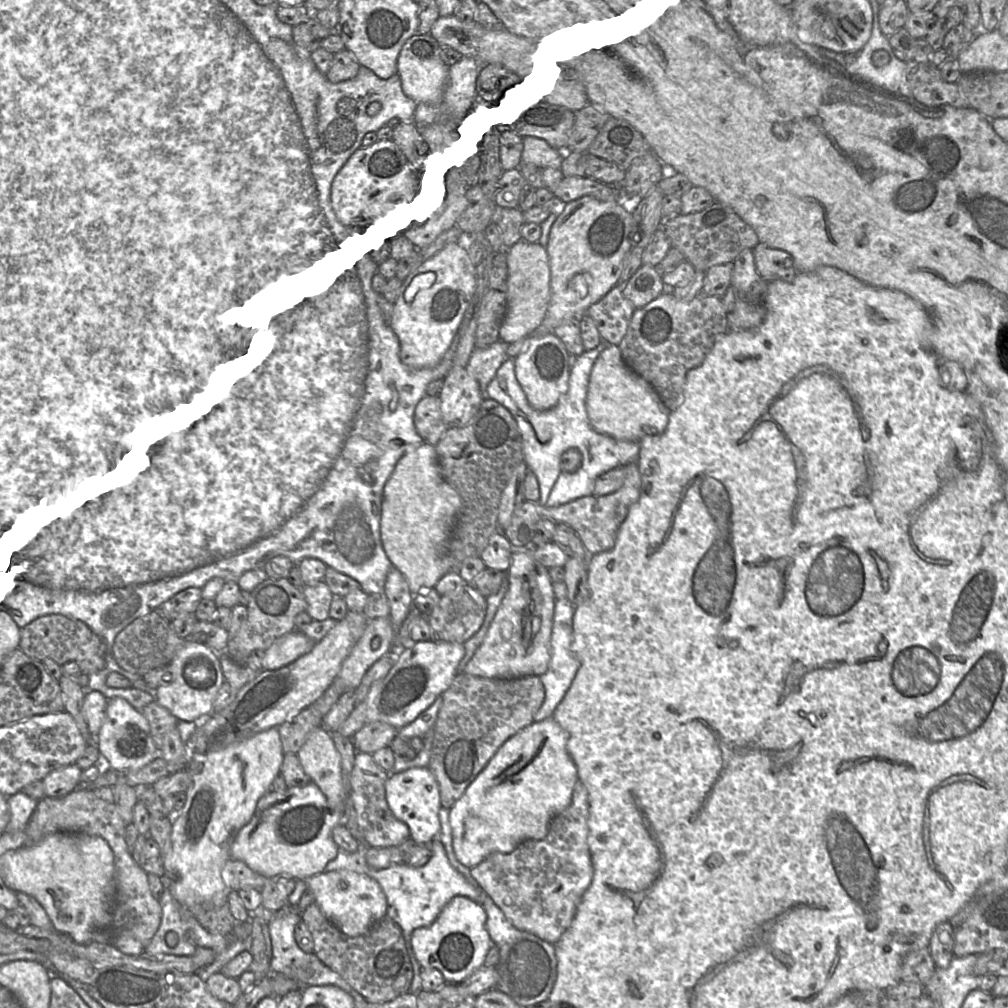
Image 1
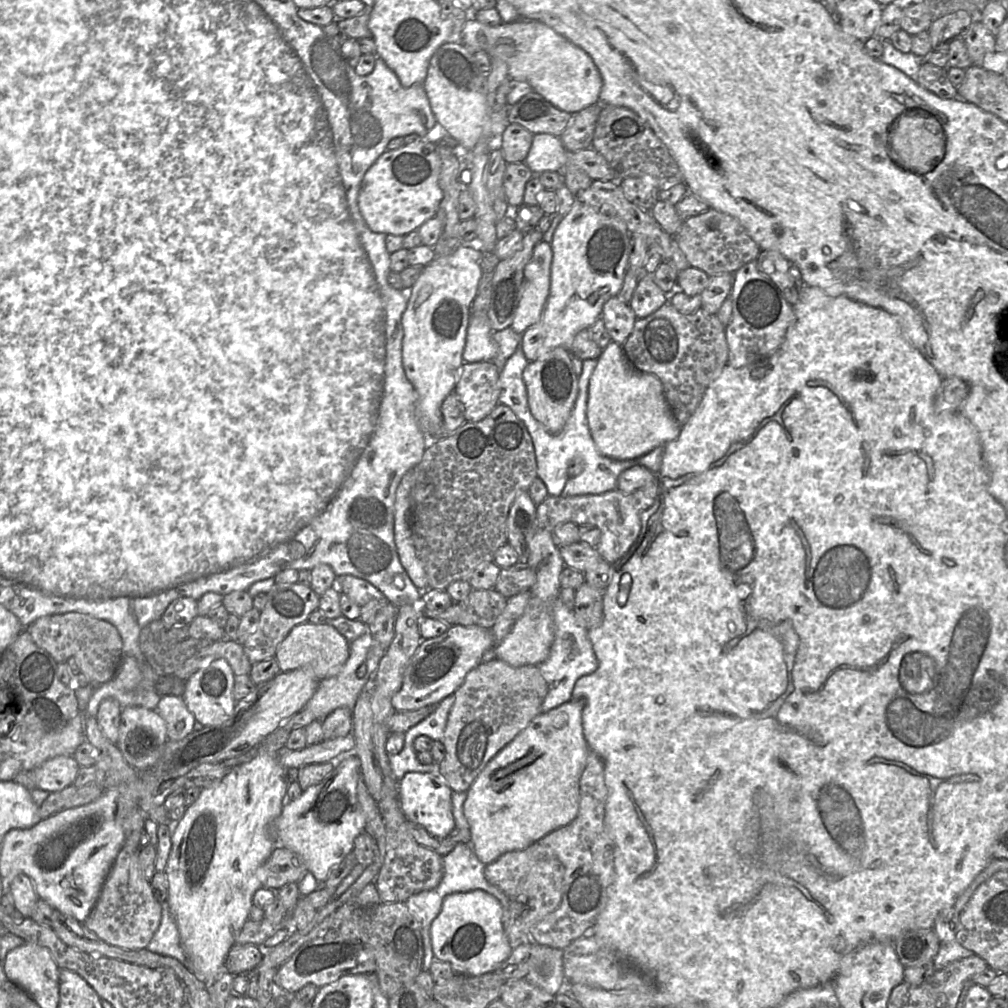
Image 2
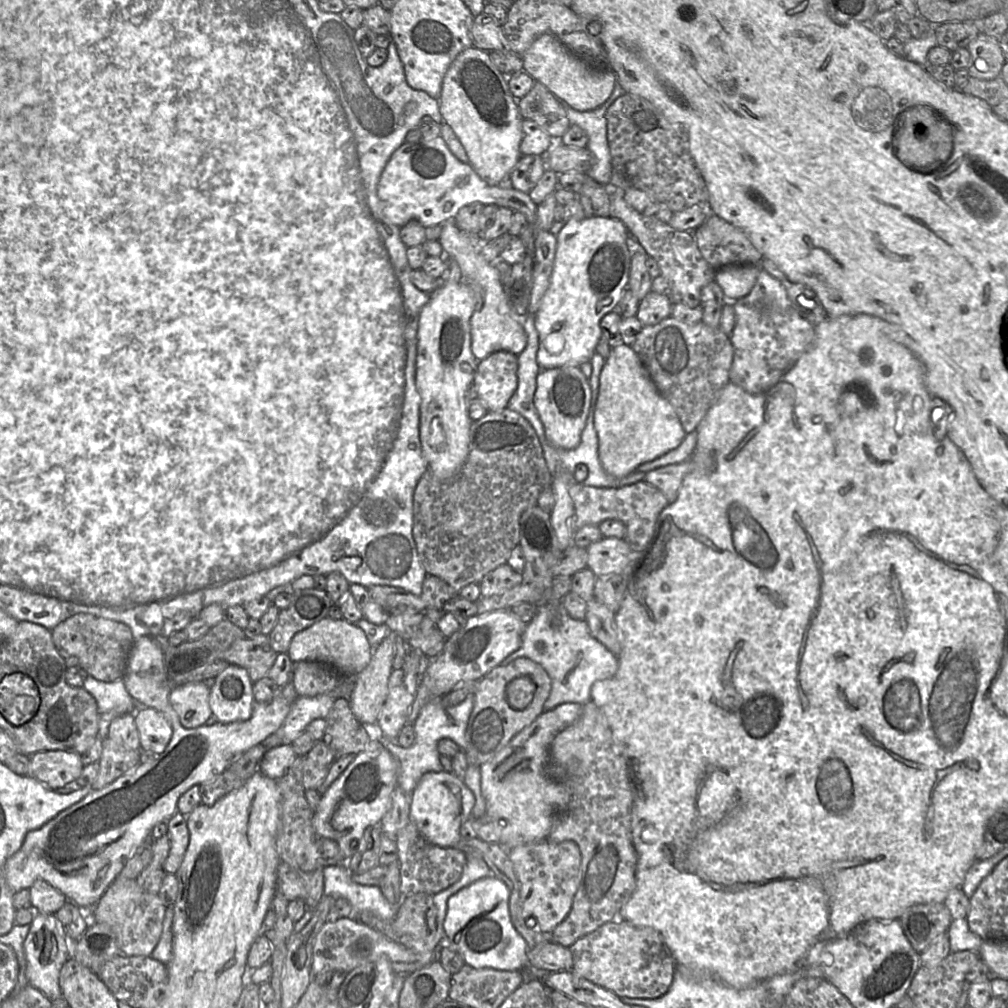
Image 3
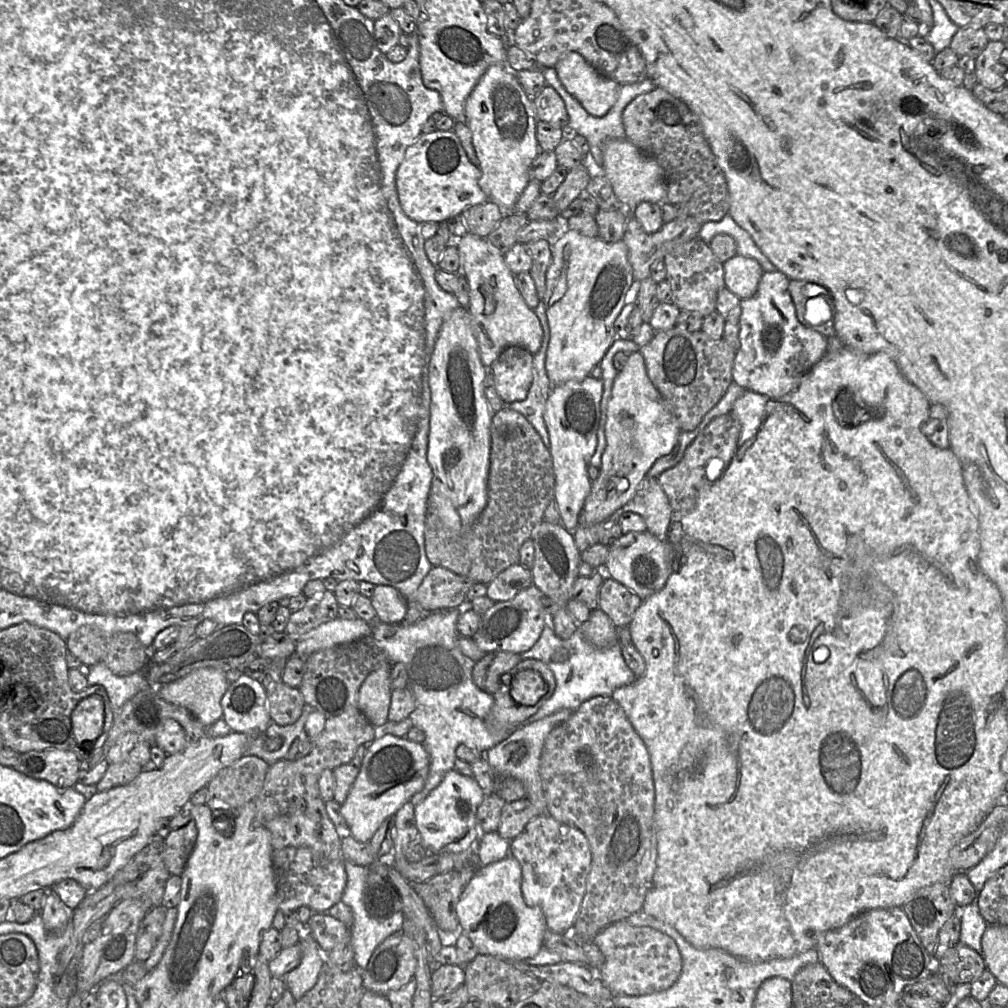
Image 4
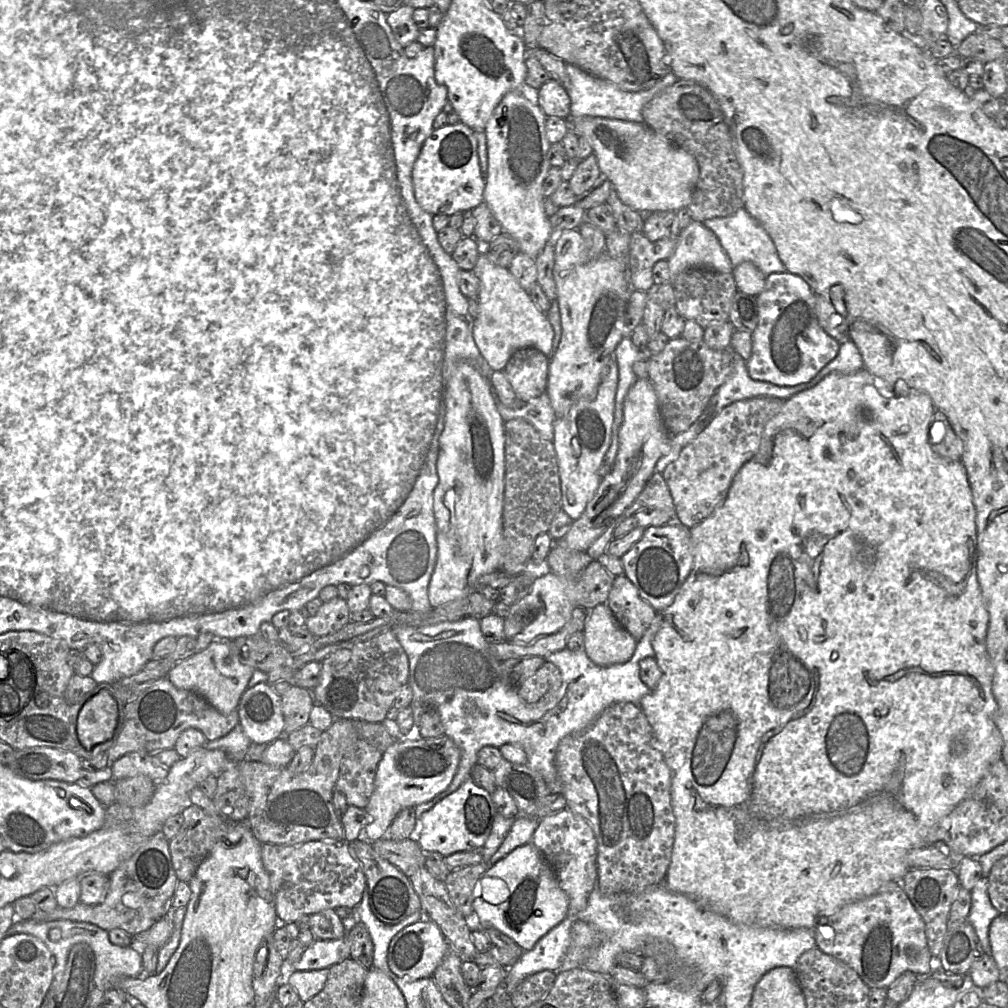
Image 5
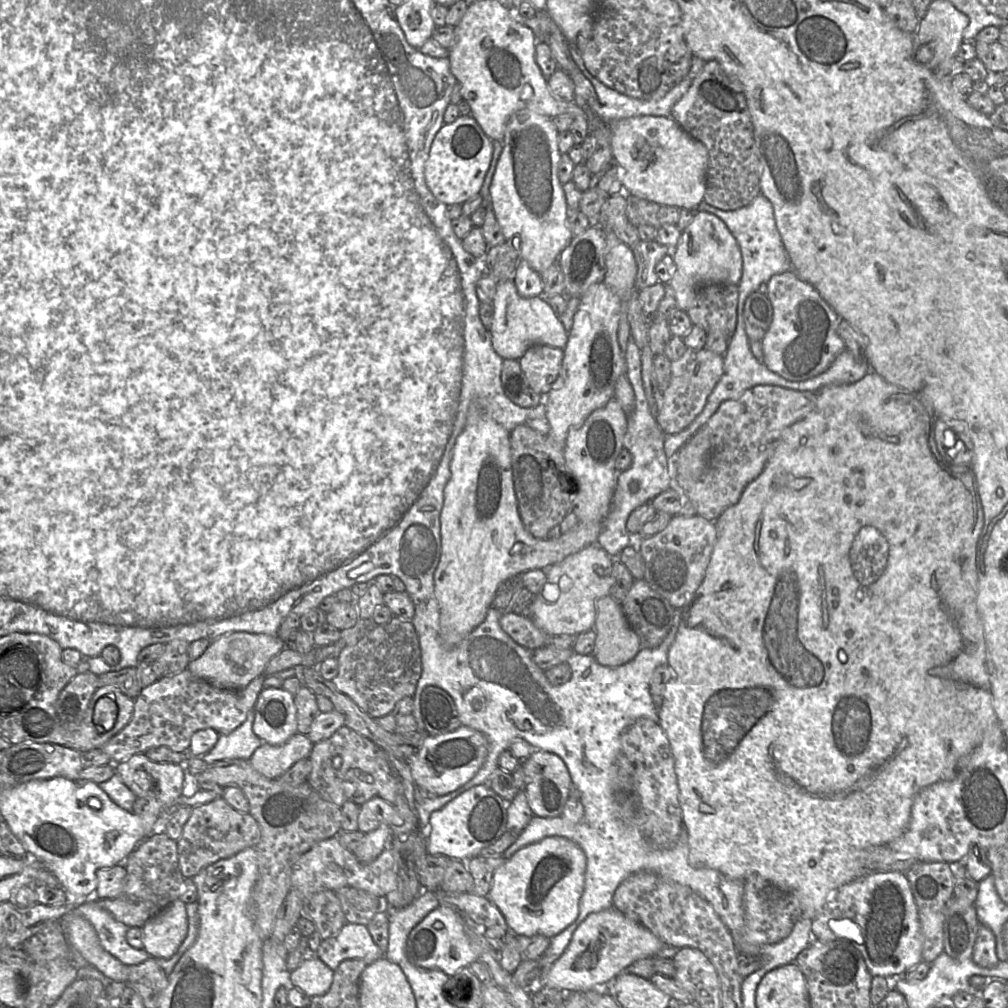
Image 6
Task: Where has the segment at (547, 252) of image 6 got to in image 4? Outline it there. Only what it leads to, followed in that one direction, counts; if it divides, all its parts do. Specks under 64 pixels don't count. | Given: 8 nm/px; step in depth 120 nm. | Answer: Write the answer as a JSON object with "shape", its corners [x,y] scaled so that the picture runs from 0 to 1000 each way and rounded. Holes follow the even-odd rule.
{"shape":[[[500,63],[486,65],[462,98],[459,121],[467,130],[469,146],[475,160],[475,185],[485,199],[495,205],[499,215],[509,212],[509,205],[526,180],[528,161],[537,151],[532,138],[533,120],[529,99],[520,91],[511,73]]]}

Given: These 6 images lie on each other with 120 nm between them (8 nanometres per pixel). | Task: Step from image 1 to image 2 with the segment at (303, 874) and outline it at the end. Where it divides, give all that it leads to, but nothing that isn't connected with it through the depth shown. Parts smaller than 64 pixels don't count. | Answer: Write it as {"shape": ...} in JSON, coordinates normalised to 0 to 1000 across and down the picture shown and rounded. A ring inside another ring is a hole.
{"shape":[[[351,747],[331,754],[334,755],[333,762],[317,777],[307,780],[298,791],[284,797],[270,820],[274,839],[296,847],[303,855],[306,866],[316,876],[323,873],[330,859],[349,846],[352,831],[361,825],[363,819],[363,811],[354,791],[354,780],[358,773],[357,754]]]}

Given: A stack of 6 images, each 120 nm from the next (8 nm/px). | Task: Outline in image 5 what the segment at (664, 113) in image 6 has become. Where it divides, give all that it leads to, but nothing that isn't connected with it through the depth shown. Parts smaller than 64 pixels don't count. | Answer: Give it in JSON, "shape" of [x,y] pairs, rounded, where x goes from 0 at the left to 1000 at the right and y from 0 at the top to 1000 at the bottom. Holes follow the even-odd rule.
{"shape":[[[562,63],[562,71],[564,79],[563,83],[558,84],[565,96],[565,116],[598,116],[632,122],[638,122],[637,109],[639,105],[657,89],[673,79],[672,75],[665,70],[645,88],[634,91],[623,91],[614,88],[602,79],[586,74],[576,66],[566,63]]]}

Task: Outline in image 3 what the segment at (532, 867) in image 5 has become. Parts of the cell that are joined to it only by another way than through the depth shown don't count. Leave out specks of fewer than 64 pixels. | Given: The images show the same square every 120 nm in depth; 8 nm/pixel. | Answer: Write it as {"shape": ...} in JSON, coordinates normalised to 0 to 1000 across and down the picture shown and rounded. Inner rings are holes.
{"shape":[[[490,868],[477,871],[445,890],[439,915],[443,938],[470,960],[520,962],[524,957],[523,934],[512,923],[505,905],[506,883]]]}

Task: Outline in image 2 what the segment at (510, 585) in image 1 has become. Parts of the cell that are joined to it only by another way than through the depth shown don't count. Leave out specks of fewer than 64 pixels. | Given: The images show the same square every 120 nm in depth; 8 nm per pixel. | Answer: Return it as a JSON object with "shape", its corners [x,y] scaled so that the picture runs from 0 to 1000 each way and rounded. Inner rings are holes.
{"shape":[[[534,525],[523,539],[523,560],[532,565],[532,577],[526,584],[527,592],[519,609],[510,617],[501,632],[493,636],[489,644],[480,650],[480,656],[493,653],[503,659],[515,662],[519,660],[535,660],[540,657],[550,636],[550,618],[548,598],[556,585],[556,569],[562,563],[555,543],[549,538],[547,525]]]}

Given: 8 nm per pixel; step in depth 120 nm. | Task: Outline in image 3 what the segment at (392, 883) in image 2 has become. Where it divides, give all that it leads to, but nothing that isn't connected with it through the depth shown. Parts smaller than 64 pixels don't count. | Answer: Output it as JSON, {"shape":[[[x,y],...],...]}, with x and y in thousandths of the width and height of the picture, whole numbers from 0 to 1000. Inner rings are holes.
{"shape":[[[408,814],[392,830],[397,861],[397,882],[402,890],[413,886],[433,887],[458,868],[463,847],[450,840],[437,840],[424,834]]]}

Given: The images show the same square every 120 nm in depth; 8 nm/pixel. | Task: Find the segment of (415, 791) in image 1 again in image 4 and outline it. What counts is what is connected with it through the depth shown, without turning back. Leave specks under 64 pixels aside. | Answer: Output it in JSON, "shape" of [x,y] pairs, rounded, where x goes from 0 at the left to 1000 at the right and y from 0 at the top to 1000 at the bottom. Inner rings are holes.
{"shape":[[[444,765],[437,778],[411,800],[411,809],[419,837],[428,845],[457,846],[475,832],[473,804],[482,788],[472,774]]]}

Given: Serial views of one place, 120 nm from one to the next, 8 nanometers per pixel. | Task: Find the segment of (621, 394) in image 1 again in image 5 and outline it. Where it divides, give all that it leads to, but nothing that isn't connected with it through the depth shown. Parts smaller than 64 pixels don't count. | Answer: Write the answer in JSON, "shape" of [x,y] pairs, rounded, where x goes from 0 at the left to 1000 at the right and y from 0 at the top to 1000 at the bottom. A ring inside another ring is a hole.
{"shape":[[[633,376],[625,384],[619,398],[618,418],[613,433],[613,448],[605,469],[596,475],[577,512],[568,517],[559,534],[553,536],[555,541],[567,546],[582,547],[604,521],[630,497],[649,469],[654,454],[663,446],[666,432],[658,421],[652,392],[644,376]]]}

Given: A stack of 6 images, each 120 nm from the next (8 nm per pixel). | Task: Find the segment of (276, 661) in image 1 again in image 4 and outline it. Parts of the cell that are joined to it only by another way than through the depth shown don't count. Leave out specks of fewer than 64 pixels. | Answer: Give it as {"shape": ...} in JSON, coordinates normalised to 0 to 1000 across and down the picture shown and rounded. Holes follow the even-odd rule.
{"shape":[[[331,614],[305,627],[294,636],[292,650],[304,654],[311,648],[334,640],[368,633],[368,619],[357,614]]]}

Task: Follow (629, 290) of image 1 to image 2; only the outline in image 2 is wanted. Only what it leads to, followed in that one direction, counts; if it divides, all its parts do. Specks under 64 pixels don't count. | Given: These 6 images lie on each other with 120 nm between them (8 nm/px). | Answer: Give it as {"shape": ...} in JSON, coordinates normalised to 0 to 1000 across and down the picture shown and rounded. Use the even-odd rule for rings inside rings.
{"shape":[[[639,271],[623,303],[632,315],[640,315],[663,301],[664,294],[649,280],[647,272]]]}

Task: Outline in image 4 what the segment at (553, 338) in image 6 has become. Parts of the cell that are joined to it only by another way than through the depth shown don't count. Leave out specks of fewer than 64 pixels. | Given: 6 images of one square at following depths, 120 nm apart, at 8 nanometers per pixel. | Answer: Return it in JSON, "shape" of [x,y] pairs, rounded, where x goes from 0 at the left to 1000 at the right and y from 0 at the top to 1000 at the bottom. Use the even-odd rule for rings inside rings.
{"shape":[[[465,231],[451,238],[457,273],[465,284],[464,310],[481,364],[486,364],[505,343],[515,343],[532,351],[538,341],[539,326],[529,307],[518,296],[511,282],[511,273],[504,267],[500,253],[483,237]]]}

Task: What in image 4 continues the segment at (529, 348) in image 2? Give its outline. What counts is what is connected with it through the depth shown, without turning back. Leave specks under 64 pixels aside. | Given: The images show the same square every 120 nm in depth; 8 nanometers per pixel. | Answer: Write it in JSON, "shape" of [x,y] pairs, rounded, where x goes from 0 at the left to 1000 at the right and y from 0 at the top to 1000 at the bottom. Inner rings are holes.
{"shape":[[[560,226],[547,245],[548,258],[542,271],[540,301],[546,326],[541,366],[549,383],[564,378],[576,378],[594,362],[611,334],[609,320],[616,308],[627,296],[628,272],[618,238],[600,240],[594,235],[583,235],[571,228]]]}

